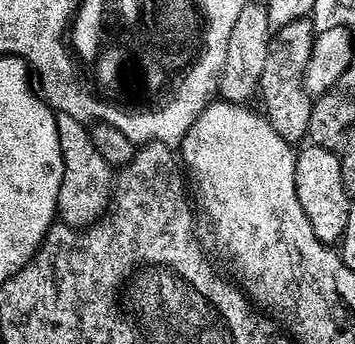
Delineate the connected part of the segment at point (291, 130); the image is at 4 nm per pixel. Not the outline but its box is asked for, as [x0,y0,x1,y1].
[259,19,314,142]

